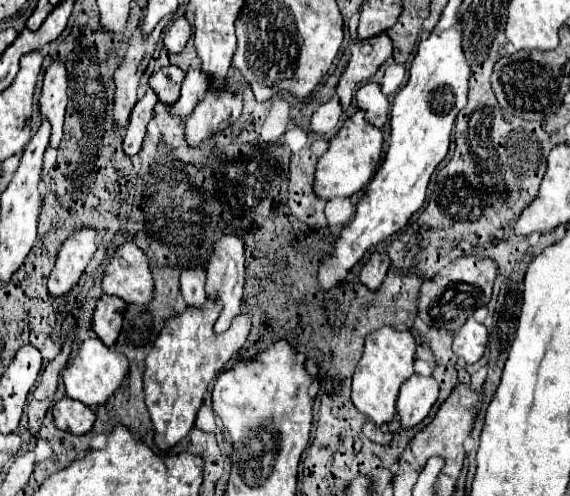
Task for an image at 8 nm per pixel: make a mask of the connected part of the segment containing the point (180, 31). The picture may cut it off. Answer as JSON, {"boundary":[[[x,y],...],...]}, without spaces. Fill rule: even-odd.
{"boundary":[[[185,16],[173,20],[173,24],[169,26],[169,30],[165,32],[165,48],[171,52],[181,52],[185,48],[185,44],[191,38],[191,26],[187,22]]]}

